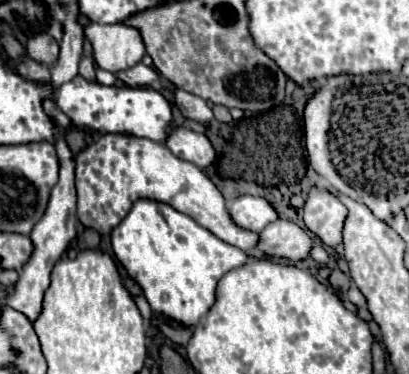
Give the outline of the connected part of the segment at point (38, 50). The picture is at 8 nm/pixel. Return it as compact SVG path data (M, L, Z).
M39 32L27 40L27 56L35 62L53 66L59 58L59 44L47 32Z

